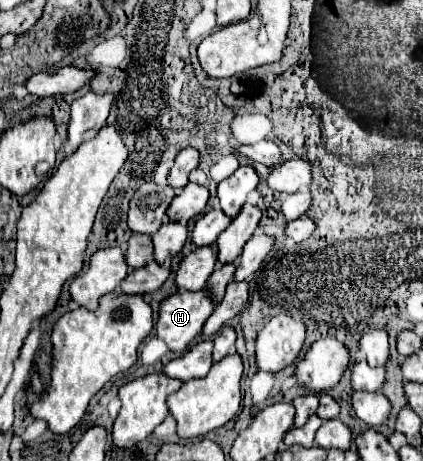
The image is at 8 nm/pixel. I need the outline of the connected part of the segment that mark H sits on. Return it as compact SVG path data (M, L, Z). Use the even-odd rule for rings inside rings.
M206 287L204 291L176 291L160 303L156 335L168 343L168 349L184 353L190 347L190 343L202 333L202 327L206 319L212 315L214 307L216 303L214 299L210 299L210 295L206 295Z

